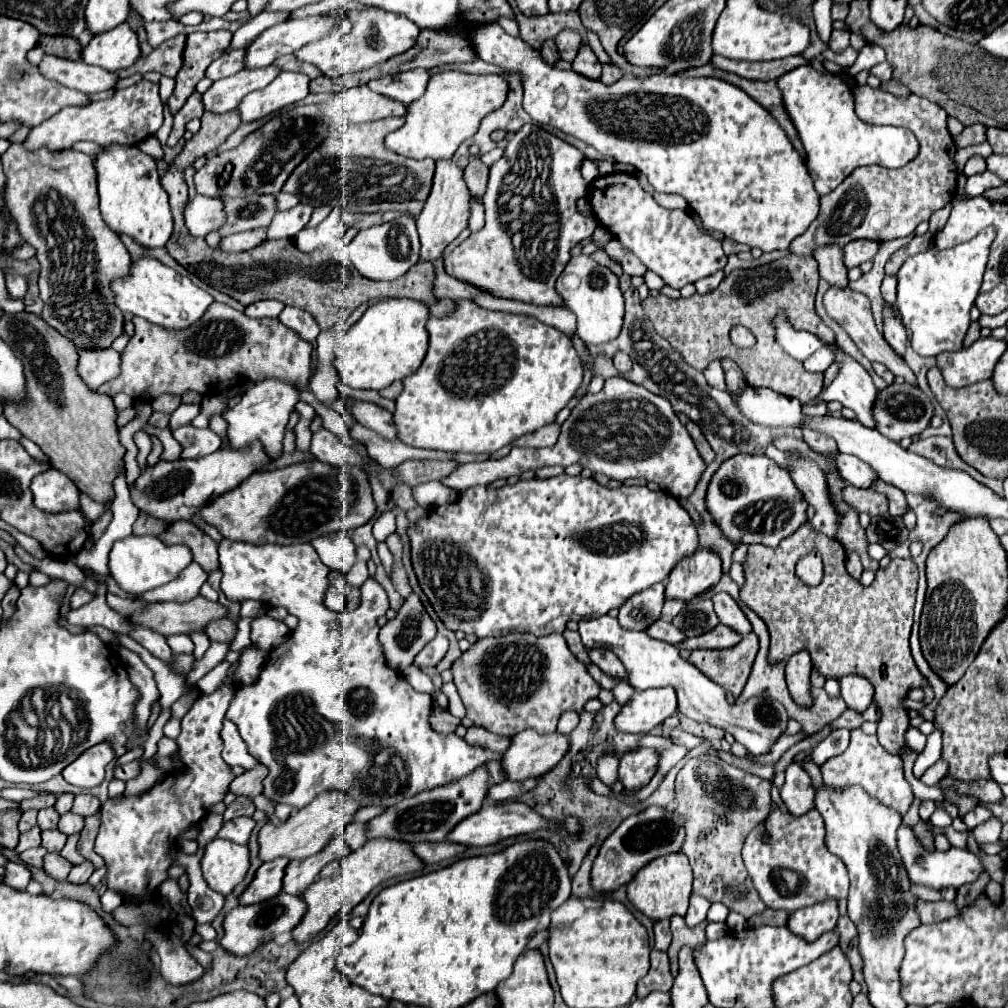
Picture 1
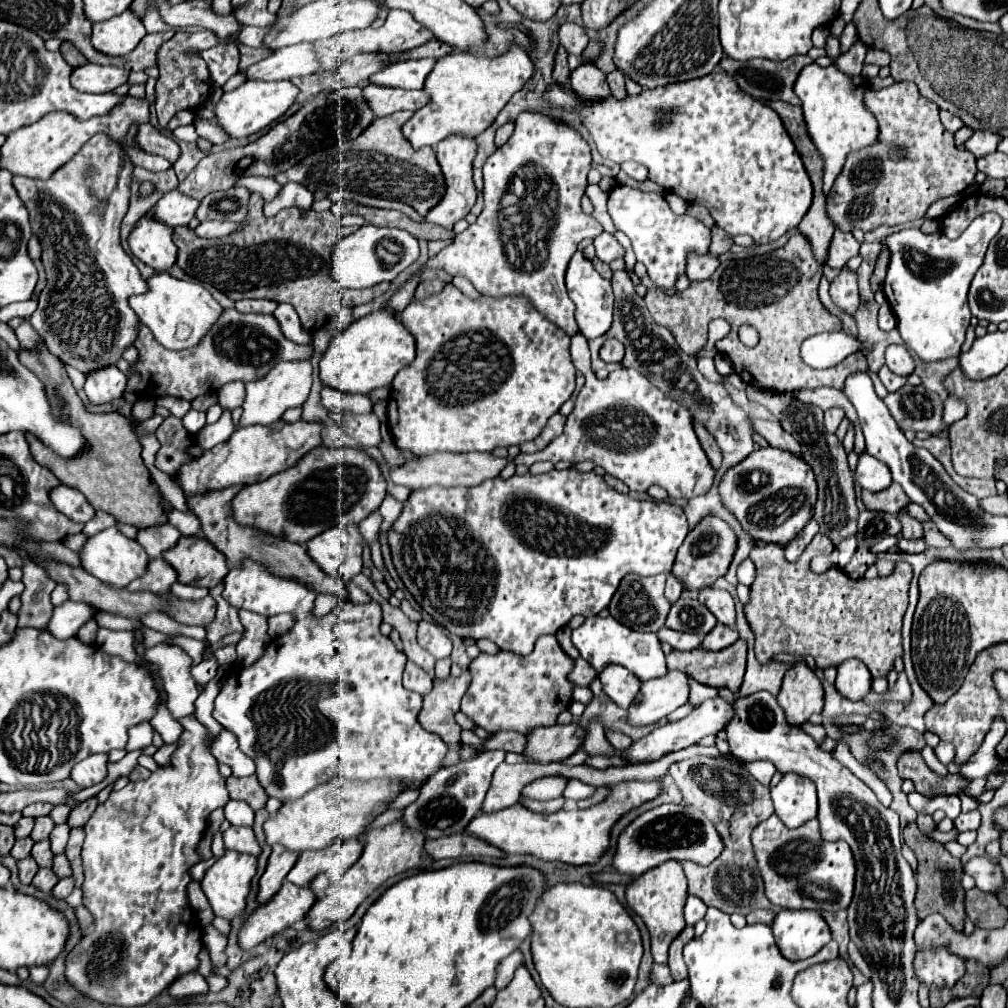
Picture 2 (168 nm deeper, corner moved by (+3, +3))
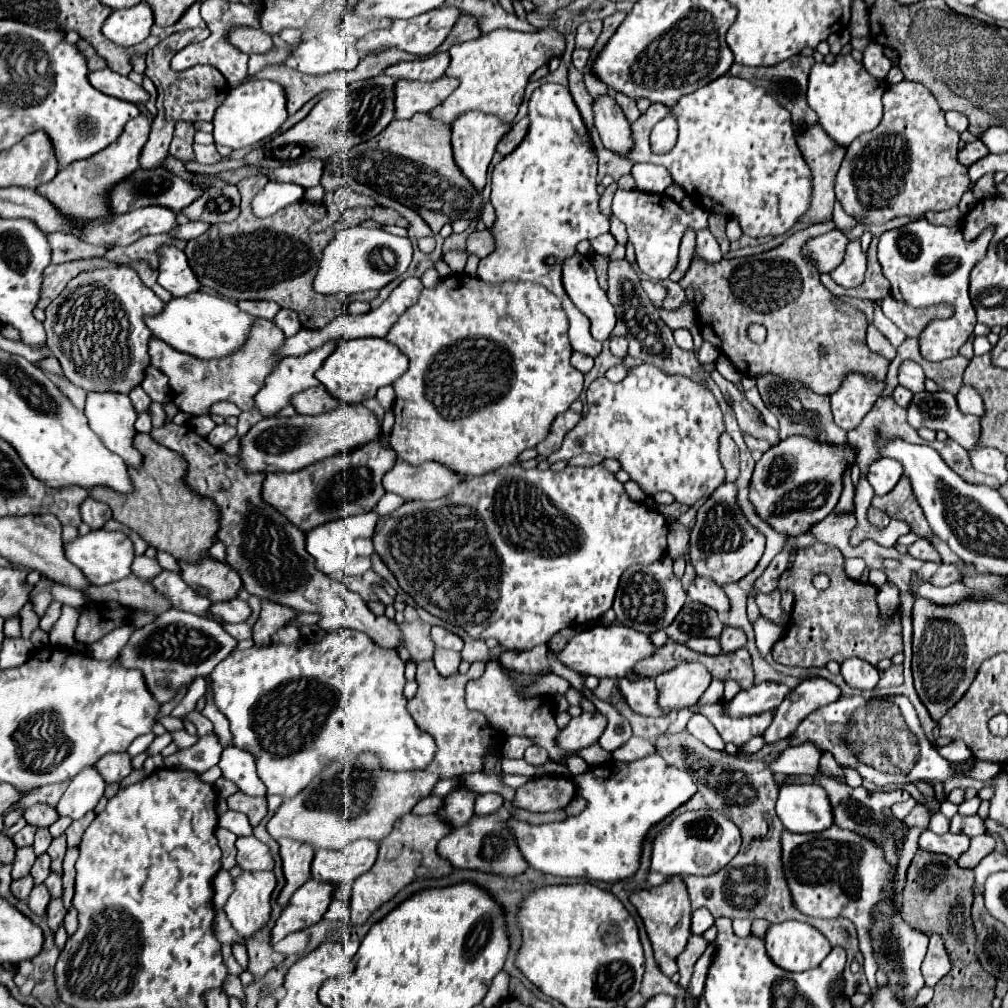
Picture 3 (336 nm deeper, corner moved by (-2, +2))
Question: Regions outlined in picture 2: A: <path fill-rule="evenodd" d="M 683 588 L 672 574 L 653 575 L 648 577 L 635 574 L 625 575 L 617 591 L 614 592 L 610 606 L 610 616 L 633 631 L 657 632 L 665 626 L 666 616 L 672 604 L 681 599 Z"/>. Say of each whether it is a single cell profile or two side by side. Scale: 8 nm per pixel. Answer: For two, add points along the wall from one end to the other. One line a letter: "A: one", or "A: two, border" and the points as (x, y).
A: two, border (667, 576), (664, 582), (664, 595), (671, 604)

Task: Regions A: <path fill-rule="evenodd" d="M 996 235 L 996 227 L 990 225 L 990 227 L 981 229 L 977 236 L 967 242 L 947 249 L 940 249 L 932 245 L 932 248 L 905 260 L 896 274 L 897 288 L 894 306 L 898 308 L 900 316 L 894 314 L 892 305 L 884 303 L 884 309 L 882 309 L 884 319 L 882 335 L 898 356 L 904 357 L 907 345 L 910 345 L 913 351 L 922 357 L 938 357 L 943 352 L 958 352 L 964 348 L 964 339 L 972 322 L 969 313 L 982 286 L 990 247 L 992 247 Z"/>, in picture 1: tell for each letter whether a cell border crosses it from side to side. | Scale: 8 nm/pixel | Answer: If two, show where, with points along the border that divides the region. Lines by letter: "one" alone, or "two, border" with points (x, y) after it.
A: two, border (900, 316), (905, 330), (909, 344)

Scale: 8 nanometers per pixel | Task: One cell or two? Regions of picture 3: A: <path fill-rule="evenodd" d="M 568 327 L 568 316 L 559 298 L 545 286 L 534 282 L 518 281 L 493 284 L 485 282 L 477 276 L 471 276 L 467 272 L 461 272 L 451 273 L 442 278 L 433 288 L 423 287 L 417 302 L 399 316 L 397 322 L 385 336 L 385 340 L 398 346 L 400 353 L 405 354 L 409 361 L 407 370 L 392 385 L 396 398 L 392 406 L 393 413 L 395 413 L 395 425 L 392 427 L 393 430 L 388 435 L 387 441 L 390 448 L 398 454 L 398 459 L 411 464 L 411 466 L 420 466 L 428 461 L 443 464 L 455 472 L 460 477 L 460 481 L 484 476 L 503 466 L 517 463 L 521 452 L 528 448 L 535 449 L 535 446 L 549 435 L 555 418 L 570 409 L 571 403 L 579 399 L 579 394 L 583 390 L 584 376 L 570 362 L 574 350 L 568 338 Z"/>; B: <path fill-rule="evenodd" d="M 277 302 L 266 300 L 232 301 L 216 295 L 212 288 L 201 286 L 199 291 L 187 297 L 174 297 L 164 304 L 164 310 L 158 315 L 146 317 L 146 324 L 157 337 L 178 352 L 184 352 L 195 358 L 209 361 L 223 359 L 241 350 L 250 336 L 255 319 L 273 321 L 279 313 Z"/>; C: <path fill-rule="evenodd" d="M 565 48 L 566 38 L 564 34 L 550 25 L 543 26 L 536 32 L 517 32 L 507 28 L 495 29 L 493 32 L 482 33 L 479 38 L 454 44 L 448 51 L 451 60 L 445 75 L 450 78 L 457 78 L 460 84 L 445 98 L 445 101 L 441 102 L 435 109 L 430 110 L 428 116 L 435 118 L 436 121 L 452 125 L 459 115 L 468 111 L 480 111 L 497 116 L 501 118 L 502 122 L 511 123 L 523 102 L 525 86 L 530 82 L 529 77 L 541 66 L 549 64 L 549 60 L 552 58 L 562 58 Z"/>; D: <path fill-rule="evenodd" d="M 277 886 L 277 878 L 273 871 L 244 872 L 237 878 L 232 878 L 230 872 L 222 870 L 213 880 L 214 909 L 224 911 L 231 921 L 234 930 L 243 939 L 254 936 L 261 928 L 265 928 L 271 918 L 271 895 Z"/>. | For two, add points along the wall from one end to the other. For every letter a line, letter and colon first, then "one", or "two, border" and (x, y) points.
A: one
B: two, border (237, 302), (243, 311), (247, 311), (256, 318)
C: one
D: two, border (234, 879), (233, 889), (223, 906), (224, 910)

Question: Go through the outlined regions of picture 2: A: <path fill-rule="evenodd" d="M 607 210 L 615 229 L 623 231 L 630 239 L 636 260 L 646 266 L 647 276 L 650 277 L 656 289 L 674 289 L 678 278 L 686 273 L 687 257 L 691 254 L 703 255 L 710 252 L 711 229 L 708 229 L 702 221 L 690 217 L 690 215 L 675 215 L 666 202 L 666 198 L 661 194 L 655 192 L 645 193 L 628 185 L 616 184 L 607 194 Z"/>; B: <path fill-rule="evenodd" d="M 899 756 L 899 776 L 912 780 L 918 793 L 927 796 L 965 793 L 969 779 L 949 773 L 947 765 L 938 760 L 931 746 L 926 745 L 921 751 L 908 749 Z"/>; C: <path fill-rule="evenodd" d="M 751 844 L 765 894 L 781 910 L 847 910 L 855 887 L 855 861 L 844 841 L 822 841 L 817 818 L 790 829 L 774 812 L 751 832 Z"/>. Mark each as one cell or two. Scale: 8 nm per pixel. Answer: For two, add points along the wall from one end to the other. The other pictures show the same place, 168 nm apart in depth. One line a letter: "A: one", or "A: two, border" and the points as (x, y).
A: one
B: two, border (920, 751), (921, 758), (933, 770), (942, 775), (945, 775), (948, 771)
C: one

